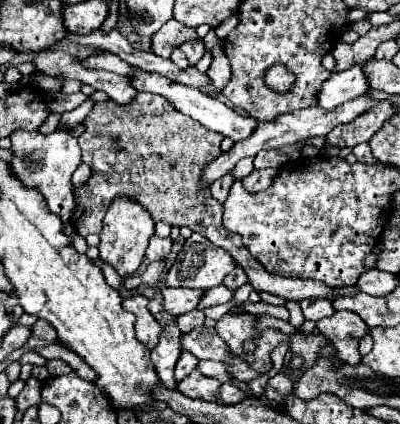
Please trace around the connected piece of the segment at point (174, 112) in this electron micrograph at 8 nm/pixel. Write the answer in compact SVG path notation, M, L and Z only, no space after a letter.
M139 93L135 97L135 101L131 105L125 105L125 107L117 105L117 103L111 103L111 99L109 99L109 103L95 103L91 113L83 121L83 125L85 125L85 133L79 135L79 147L83 151L83 163L91 165L91 179L83 187L73 189L75 195L77 195L77 205L75 205L75 213L73 213L73 225L75 225L77 233L81 233L83 237L89 235L89 233L101 233L103 217L105 217L111 201L125 195L125 197L137 201L141 207L145 207L155 223L163 221L163 223L173 225L173 227L189 227L189 229L193 229L197 233L201 233L203 237L207 237L213 245L223 247L225 251L229 251L231 257L235 259L235 263L245 269L245 273L249 277L249 283L257 291L269 291L269 293L273 293L277 297L293 299L293 301L303 301L307 297L323 297L323 299L333 301L337 297L353 297L353 295L359 293L357 285L335 289L335 287L327 287L325 283L319 283L319 281L293 279L293 277L281 277L281 275L269 273L247 251L247 247L241 243L241 237L223 227L223 223L221 223L223 203L213 199L209 189L199 189L199 169L203 169L203 165L207 161L211 161L211 157L217 157L221 153L223 135L215 133L215 131L209 131L199 121L183 115L163 95Z

